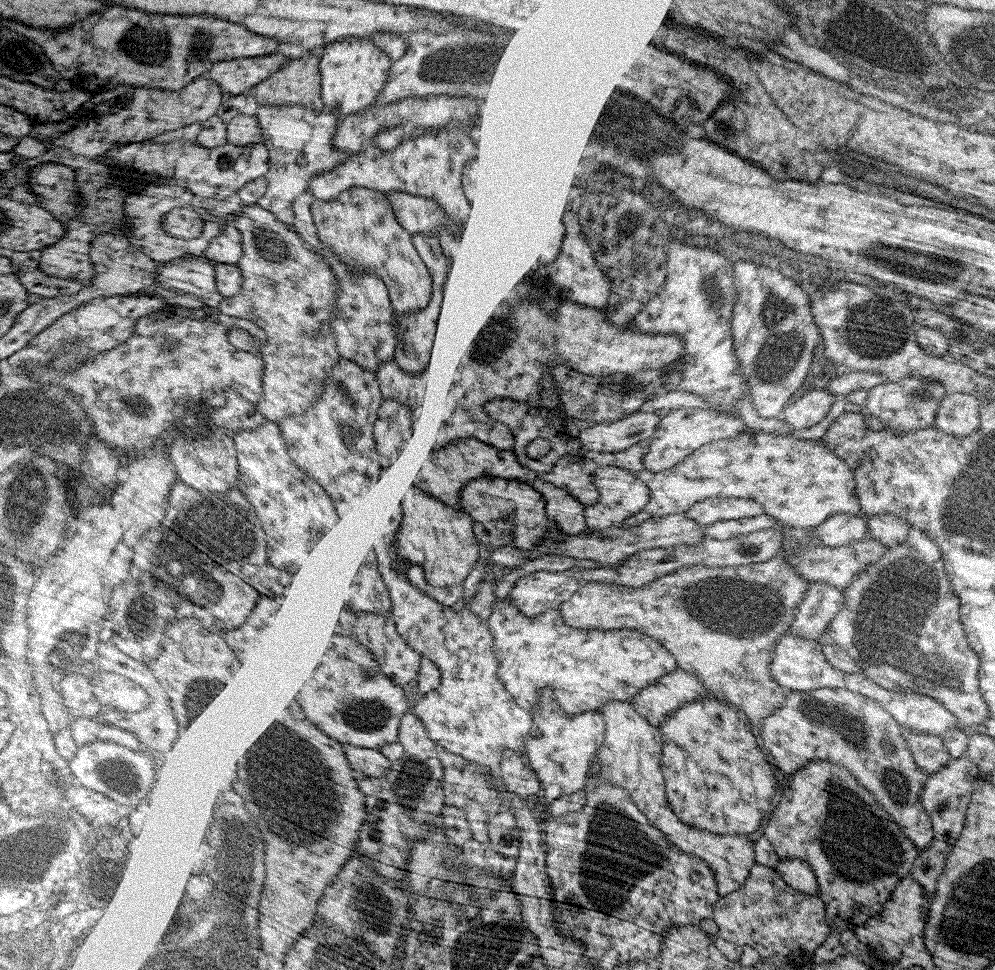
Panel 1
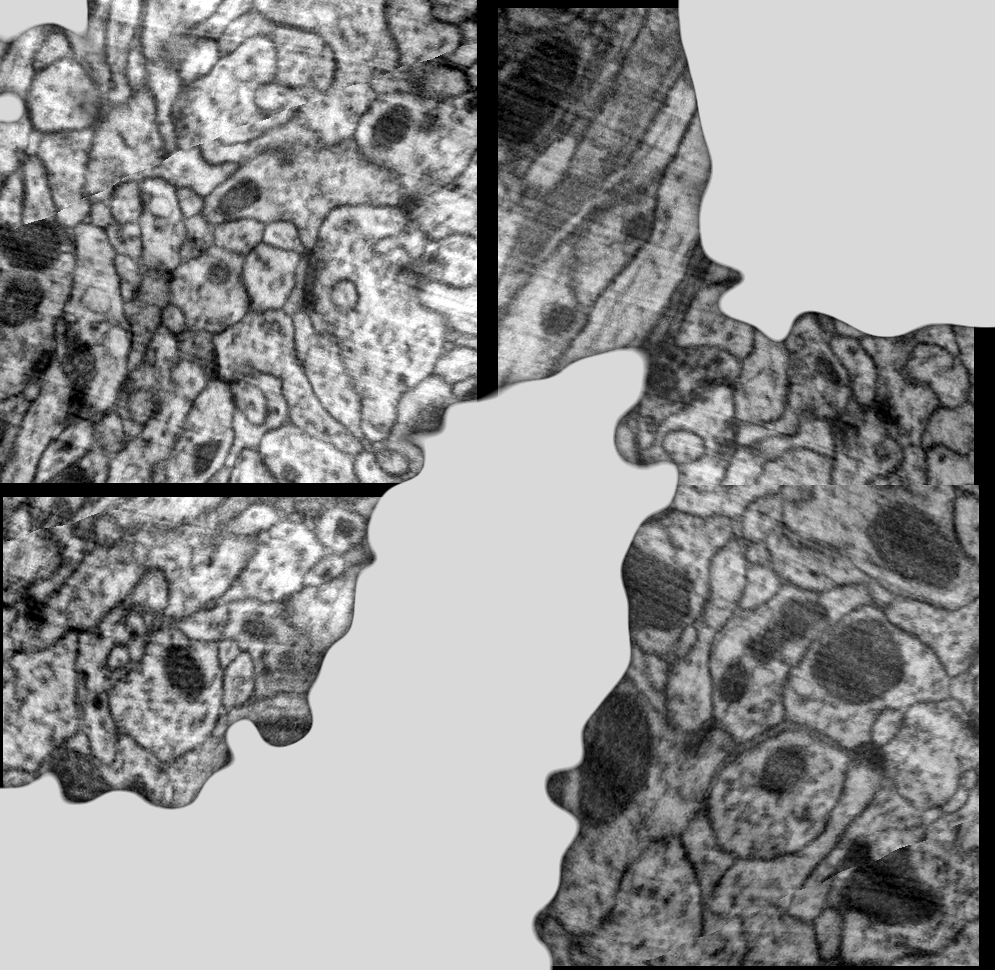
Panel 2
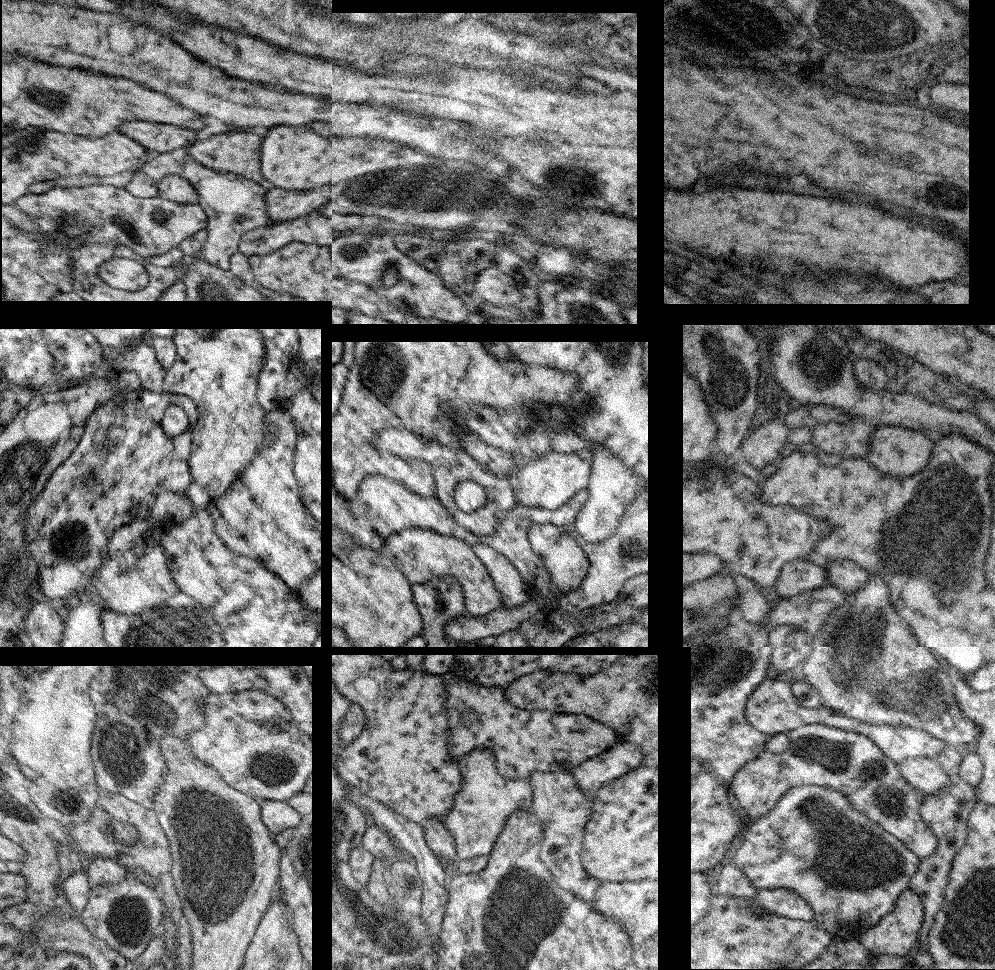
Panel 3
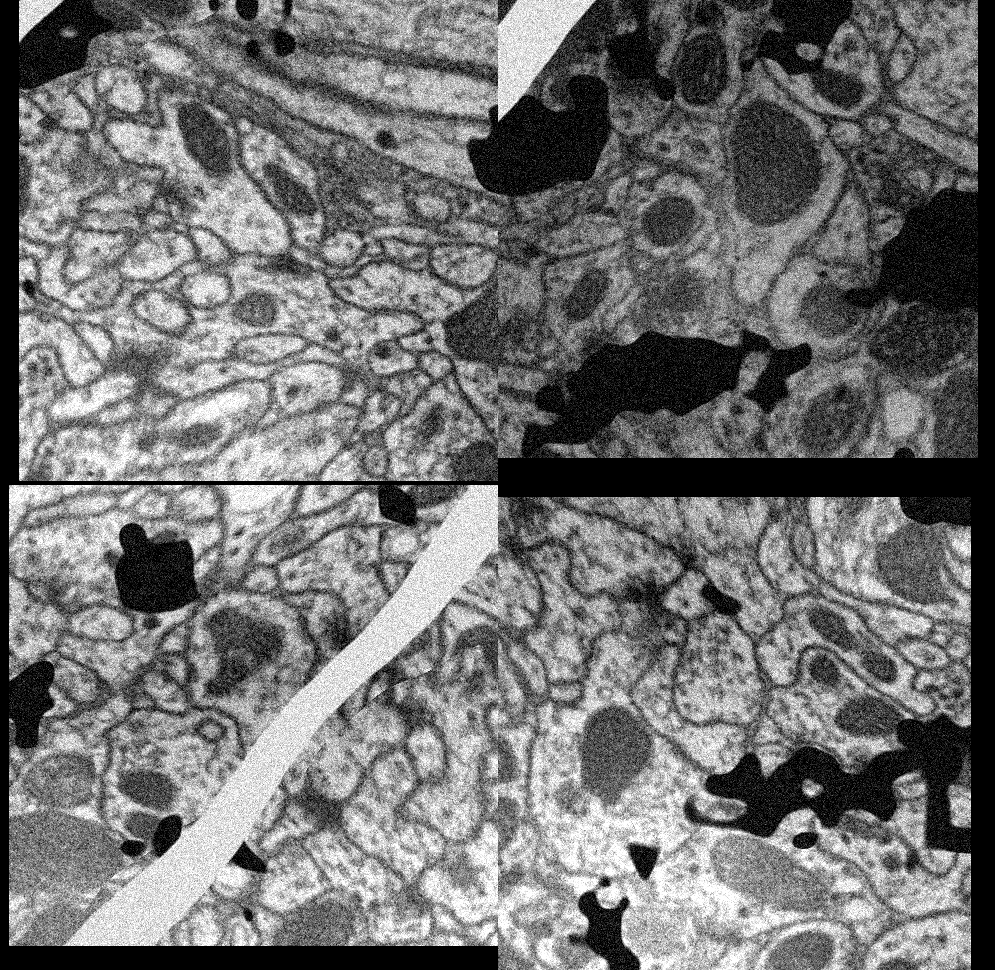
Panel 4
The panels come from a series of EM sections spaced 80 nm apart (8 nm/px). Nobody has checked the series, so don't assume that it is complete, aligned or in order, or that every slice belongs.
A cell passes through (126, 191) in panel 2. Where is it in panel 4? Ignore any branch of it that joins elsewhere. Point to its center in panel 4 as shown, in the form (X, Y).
(198, 503)

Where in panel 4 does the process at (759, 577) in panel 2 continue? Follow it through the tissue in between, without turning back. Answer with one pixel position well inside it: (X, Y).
(924, 654)

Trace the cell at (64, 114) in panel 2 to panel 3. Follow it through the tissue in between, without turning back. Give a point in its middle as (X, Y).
(295, 159)

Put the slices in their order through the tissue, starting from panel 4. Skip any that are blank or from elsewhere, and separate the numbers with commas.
4, 3, 1, 2

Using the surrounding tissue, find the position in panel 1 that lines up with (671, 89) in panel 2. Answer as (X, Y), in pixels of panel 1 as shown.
(920, 177)

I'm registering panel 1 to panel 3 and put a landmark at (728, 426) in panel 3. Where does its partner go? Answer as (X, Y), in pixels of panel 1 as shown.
(773, 392)

